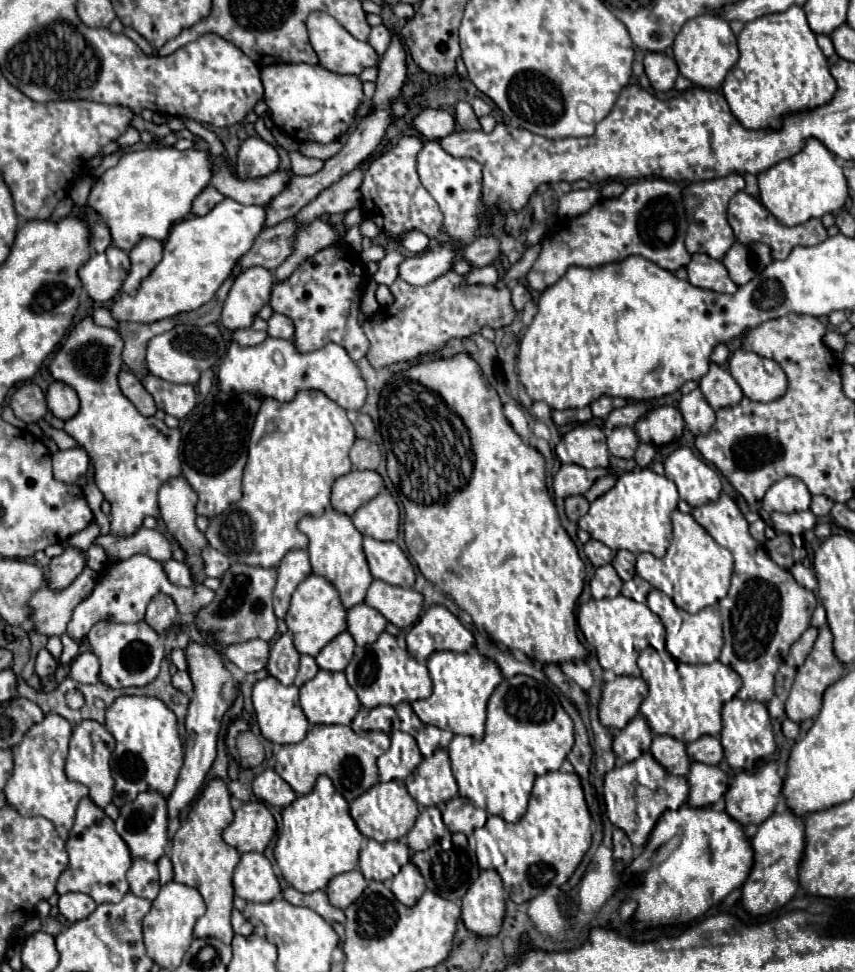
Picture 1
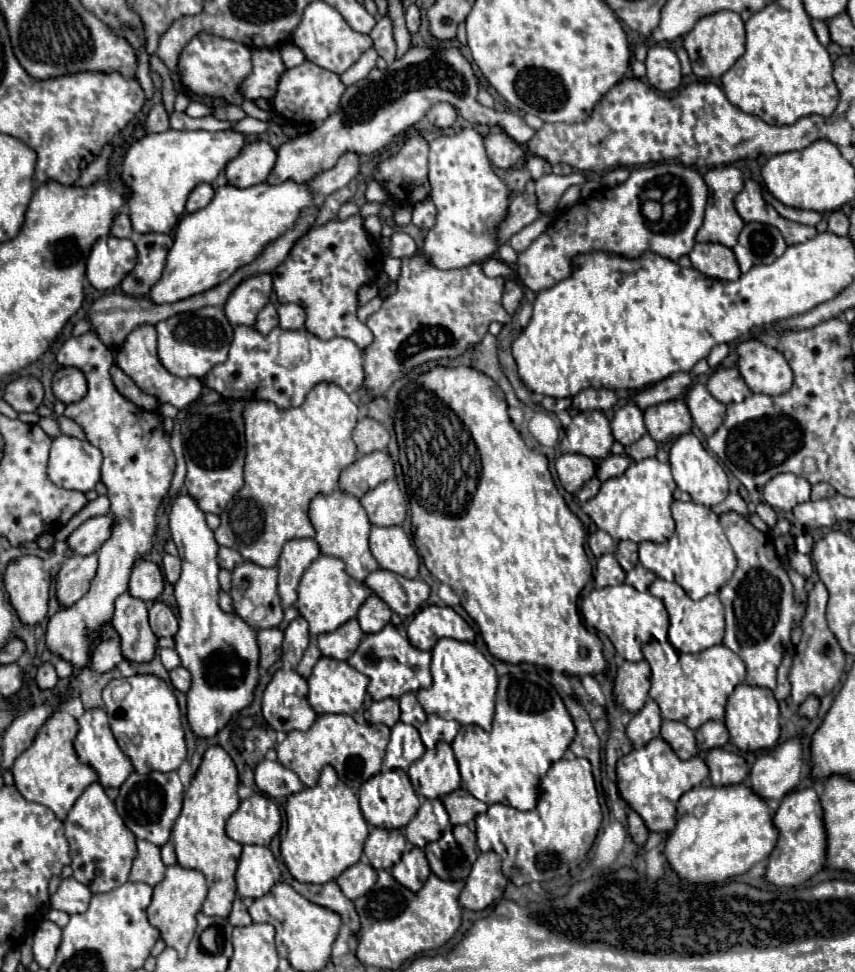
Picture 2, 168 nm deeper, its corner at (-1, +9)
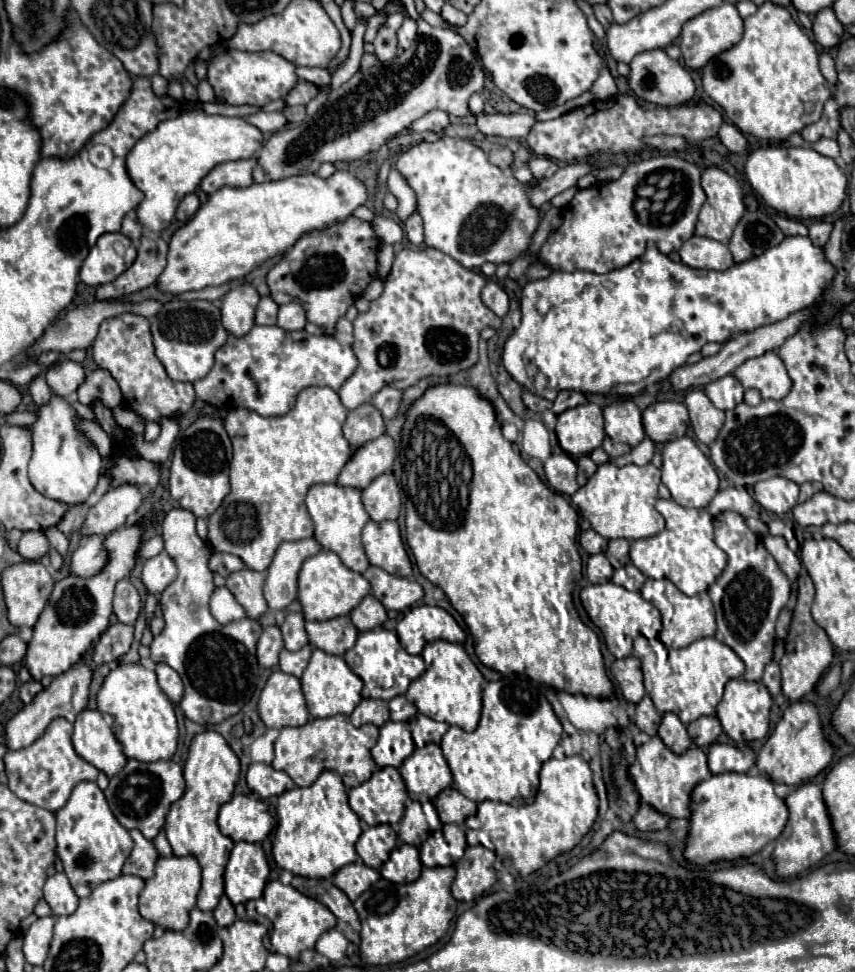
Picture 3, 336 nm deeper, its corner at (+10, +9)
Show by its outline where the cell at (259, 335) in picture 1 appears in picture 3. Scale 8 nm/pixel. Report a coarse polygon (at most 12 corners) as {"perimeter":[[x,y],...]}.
{"perimeter":[[263,296],[257,306],[257,324],[275,324],[279,304]]}

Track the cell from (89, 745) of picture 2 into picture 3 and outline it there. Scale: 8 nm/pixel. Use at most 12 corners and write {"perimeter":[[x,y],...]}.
{"perimeter":[[83,710],[73,746],[113,778],[127,758],[111,730],[113,718]]}

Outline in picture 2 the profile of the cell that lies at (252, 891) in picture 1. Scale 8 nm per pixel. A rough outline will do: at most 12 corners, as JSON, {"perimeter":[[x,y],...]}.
{"perimeter":[[244,846],[236,884],[260,898],[280,880],[266,846]]}

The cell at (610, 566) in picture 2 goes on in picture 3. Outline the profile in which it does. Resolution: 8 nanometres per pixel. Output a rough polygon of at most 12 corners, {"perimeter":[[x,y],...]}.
{"perimeter":[[605,554],[589,556],[585,572],[591,584],[609,582],[613,566]]}

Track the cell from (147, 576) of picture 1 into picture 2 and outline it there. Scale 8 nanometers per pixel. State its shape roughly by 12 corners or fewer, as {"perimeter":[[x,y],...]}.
{"perimeter":[[138,558],[132,566],[128,592],[154,602],[164,576],[152,560]]}

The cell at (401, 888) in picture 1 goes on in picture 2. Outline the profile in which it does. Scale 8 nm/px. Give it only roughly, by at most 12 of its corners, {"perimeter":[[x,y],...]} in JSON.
{"perimeter":[[420,848],[402,854],[392,876],[418,892],[430,866]]}

